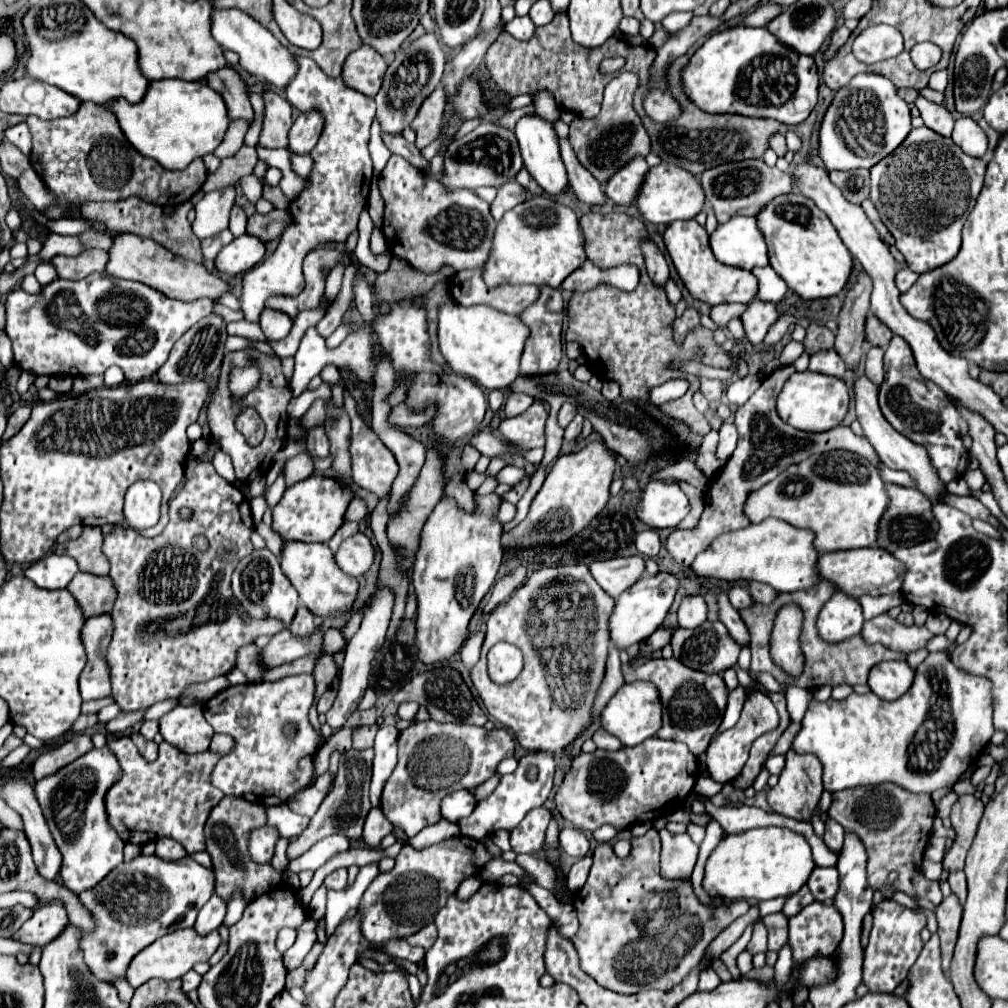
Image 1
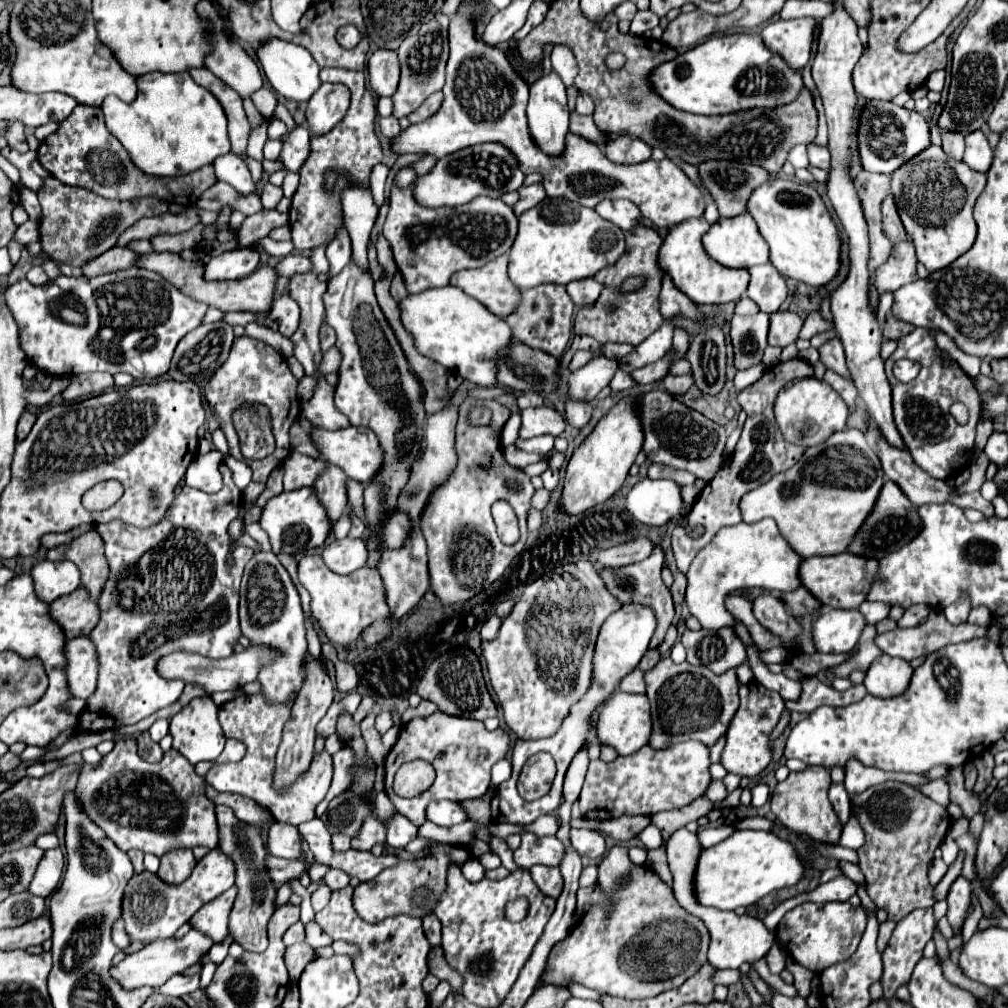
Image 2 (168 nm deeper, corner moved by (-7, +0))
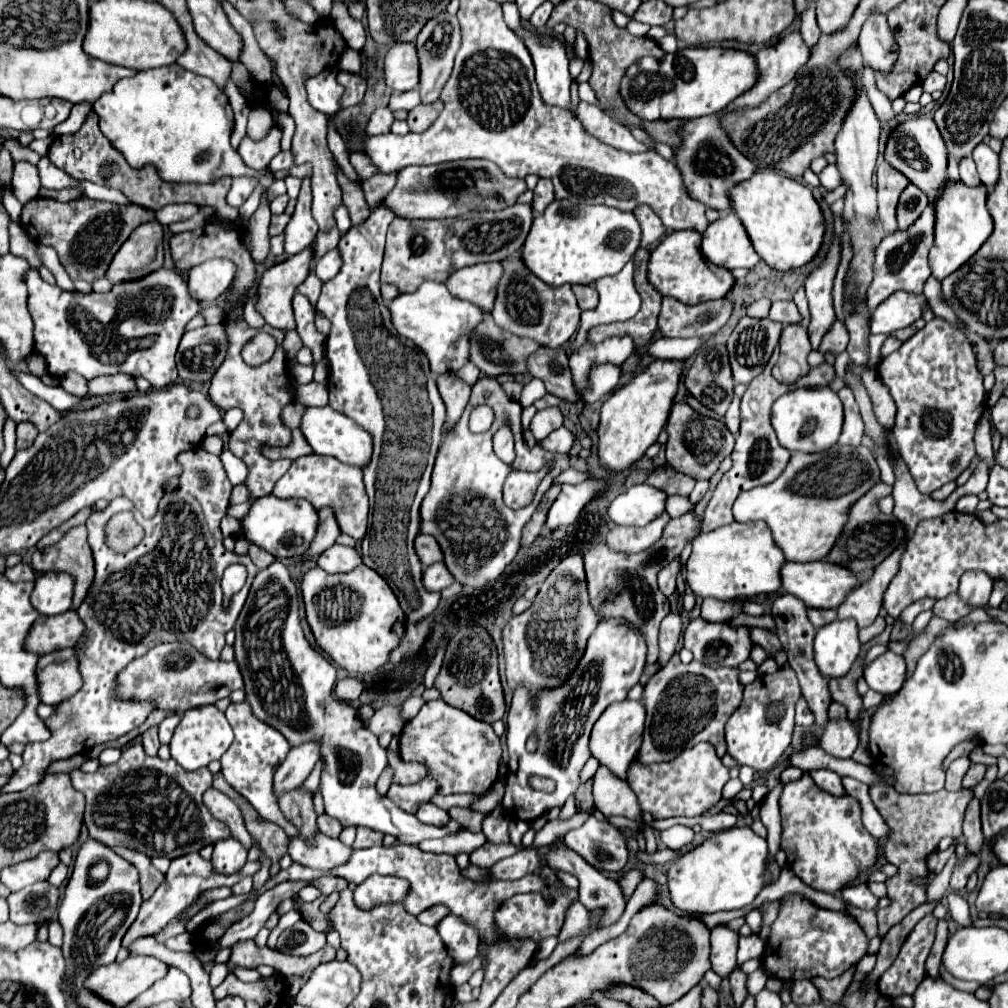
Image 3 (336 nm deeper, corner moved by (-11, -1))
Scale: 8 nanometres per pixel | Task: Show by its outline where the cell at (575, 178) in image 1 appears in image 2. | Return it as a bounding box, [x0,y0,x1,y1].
[595,199,641,231]

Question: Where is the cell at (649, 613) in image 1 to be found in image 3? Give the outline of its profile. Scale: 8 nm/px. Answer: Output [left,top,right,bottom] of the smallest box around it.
[503,620,647,822]

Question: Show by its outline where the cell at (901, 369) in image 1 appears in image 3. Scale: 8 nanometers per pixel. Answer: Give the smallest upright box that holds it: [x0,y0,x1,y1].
[879,316,987,494]

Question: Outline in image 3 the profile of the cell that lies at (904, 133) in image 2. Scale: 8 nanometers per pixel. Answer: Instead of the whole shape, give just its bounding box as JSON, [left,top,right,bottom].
[885,118,949,192]

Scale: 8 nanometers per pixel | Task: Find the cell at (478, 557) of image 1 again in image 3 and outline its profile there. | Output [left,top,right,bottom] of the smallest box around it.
[421,376,569,586]

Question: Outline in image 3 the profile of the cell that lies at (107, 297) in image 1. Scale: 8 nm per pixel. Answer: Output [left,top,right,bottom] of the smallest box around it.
[23,268,201,390]

